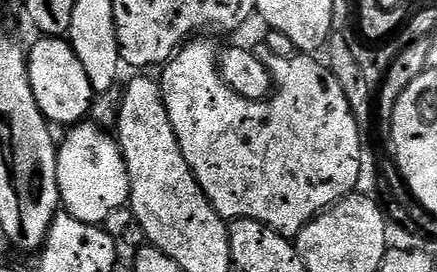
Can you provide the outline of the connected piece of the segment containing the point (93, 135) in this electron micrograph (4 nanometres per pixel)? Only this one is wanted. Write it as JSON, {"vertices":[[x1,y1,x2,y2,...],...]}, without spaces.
{"vertices":[[80,123,66,130,67,138,57,145,57,183,62,208,81,223,102,226,110,213,131,200,129,171,119,150,118,140,110,132,92,123]]}

